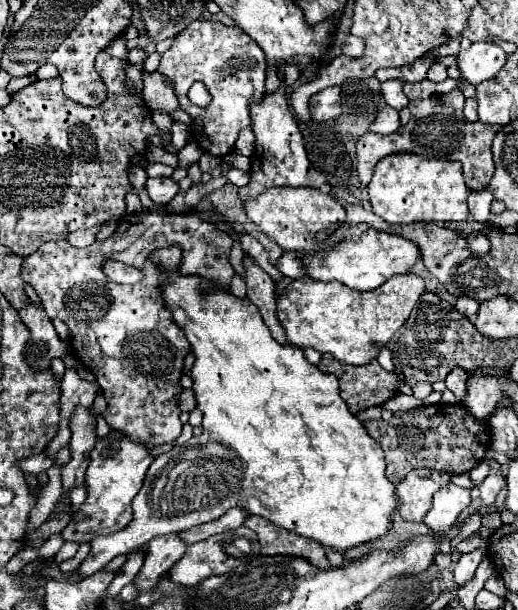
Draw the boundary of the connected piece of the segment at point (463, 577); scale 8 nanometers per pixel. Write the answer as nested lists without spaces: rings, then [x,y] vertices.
[[[475,550],[475,552],[463,554],[463,556],[459,558],[459,562],[457,562],[457,566],[455,566],[455,582],[457,582],[459,586],[465,586],[467,582],[473,580],[475,570],[477,570],[483,554],[485,554],[485,552],[477,552],[477,550]]]

